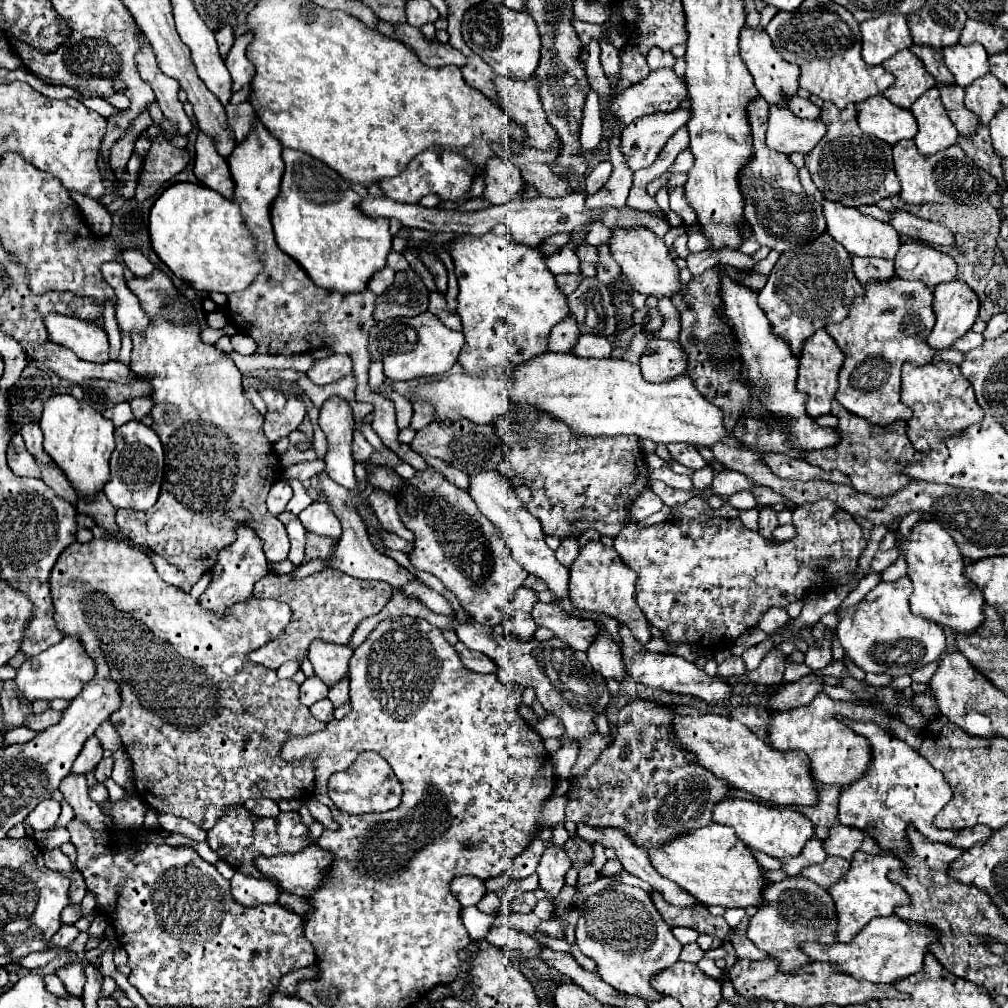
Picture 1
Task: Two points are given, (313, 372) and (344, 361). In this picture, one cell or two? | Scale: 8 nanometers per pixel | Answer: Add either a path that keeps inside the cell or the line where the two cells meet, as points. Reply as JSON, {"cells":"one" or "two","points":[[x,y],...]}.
{"cells":"one","points":[[328,363]]}

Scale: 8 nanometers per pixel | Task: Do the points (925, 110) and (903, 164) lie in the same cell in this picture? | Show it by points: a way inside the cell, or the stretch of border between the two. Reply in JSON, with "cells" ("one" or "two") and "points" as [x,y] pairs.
{"cells":"two","points":[[914,139],[917,150],[920,150],[921,154],[926,155],[933,155],[940,151],[948,150],[952,145],[957,144]]}

